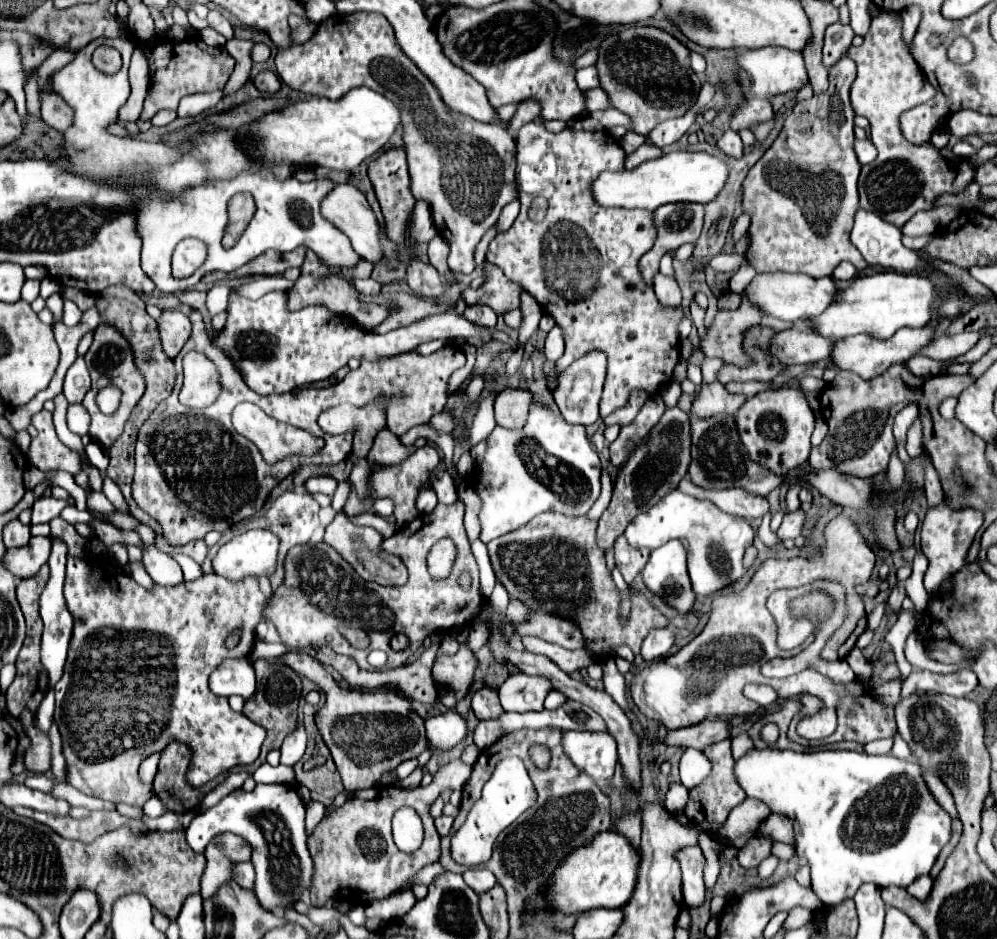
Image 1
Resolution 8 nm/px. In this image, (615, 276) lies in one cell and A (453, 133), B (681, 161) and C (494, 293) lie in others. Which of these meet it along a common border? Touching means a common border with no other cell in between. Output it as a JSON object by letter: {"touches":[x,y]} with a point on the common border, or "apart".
{"A":{"touches":[515,168]},"B":{"touches":[614,206]},"C":{"touches":[506,275]}}

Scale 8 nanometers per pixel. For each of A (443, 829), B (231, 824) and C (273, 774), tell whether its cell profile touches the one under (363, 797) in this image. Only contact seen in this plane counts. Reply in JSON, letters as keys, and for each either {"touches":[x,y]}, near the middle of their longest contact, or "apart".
{"A":{"touches":[435,828]},"B":{"touches":[312,861]},"C":"apart"}

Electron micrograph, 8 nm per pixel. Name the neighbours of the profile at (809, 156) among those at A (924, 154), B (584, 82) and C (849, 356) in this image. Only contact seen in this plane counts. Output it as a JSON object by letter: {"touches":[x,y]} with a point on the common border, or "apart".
{"A":{"touches":[851,83]},"B":"apart","C":"apart"}

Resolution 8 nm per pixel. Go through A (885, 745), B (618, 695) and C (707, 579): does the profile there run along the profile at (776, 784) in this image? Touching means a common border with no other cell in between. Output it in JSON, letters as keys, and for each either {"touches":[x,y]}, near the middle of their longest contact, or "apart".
{"A":{"touches":[876,754]},"B":"apart","C":"apart"}

